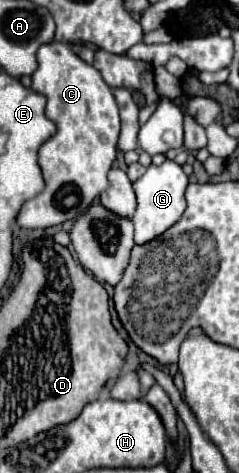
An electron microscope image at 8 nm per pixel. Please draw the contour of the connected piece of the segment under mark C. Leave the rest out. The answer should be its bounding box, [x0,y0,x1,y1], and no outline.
[17,42,121,228]

